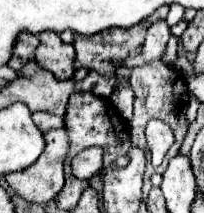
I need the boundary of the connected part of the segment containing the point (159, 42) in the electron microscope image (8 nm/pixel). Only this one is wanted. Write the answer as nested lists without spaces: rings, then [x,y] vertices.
[[[165,20],[161,22],[155,22],[149,30],[147,30],[147,38],[145,38],[145,44],[141,48],[141,52],[137,56],[129,56],[125,60],[113,60],[117,67],[129,67],[141,66],[145,62],[151,62],[151,60],[161,60],[165,48],[167,48],[167,40],[169,40],[171,32],[169,32],[169,26]]]

